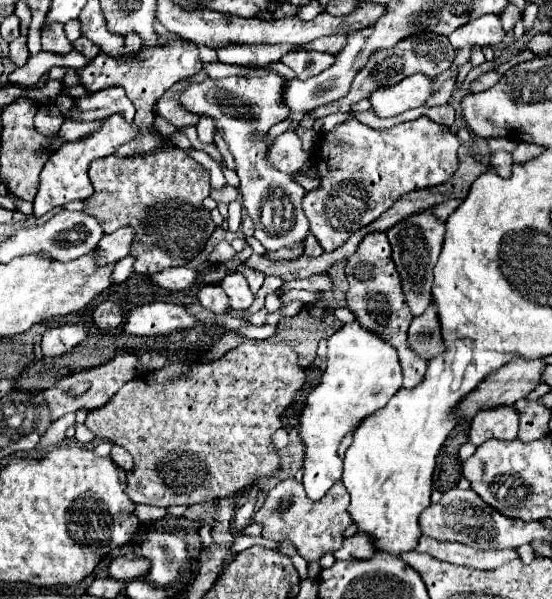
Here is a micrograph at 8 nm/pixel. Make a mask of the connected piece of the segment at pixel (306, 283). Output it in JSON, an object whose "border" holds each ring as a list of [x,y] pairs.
{"border":[[[324,272],[324,274],[314,274],[314,276],[308,276],[308,278],[300,278],[300,280],[292,280],[292,282],[282,284],[282,290],[290,290],[290,288],[324,292],[324,290],[332,288],[332,276]]]}

